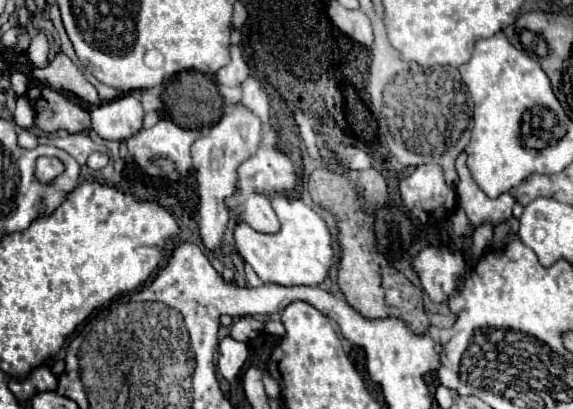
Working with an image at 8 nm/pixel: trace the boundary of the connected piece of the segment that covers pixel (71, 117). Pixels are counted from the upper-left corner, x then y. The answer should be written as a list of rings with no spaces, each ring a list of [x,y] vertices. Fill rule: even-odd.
[[[30,80],[24,96],[30,100],[36,118],[34,128],[44,132],[66,130],[70,134],[78,134],[90,128],[90,114],[80,108],[76,102],[70,102],[66,96],[60,96],[54,88]]]

